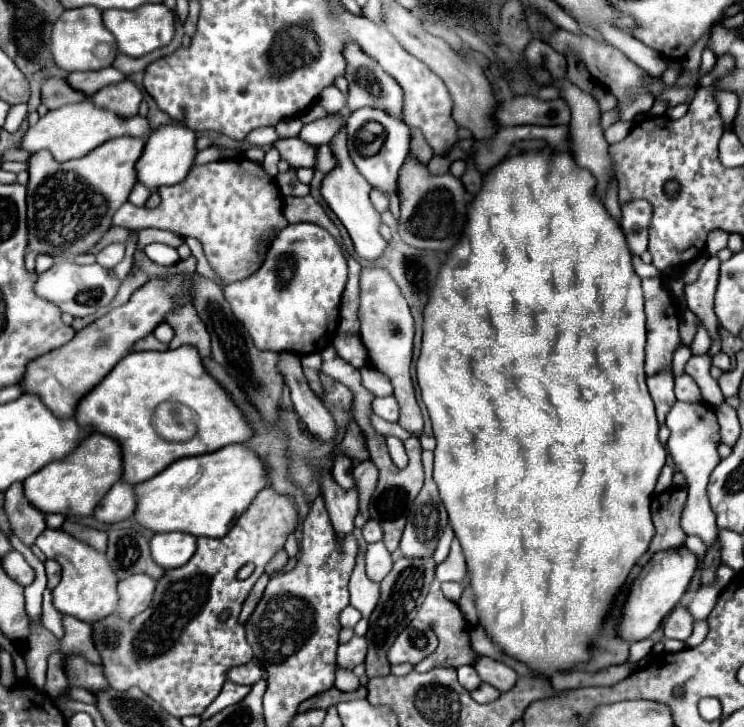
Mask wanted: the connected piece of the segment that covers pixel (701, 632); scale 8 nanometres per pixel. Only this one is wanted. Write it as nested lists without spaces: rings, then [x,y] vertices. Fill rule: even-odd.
[[[705,620],[697,622],[695,628],[693,628],[693,634],[687,638],[687,646],[697,646],[699,642],[703,642],[705,634],[707,634],[707,622]]]

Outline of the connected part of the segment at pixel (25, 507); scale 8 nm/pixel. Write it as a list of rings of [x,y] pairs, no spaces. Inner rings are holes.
[[[21,482],[5,490],[5,514],[13,534],[17,534],[25,546],[33,546],[35,538],[45,530],[45,516],[41,512],[37,514],[37,508],[25,500]]]

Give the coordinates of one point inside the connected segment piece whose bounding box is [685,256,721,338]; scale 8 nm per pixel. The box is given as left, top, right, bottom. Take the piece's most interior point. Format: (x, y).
(700, 295)

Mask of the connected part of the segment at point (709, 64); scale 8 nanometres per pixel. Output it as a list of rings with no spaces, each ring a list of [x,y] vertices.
[[[705,48],[705,50],[703,50],[703,58],[701,58],[701,64],[699,64],[699,70],[697,70],[697,74],[699,74],[699,76],[705,76],[705,74],[709,74],[709,72],[713,70],[715,62],[717,62],[717,58],[713,56],[713,52],[711,52],[709,48]]]

